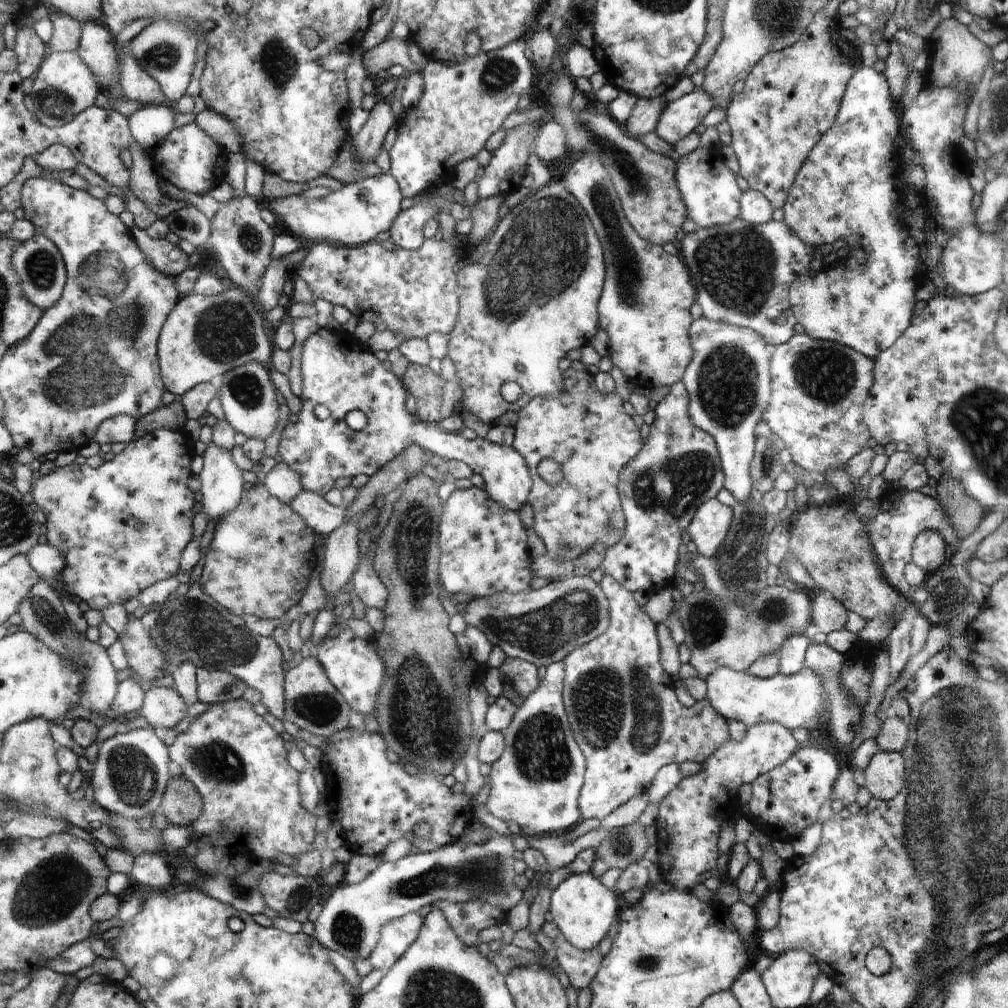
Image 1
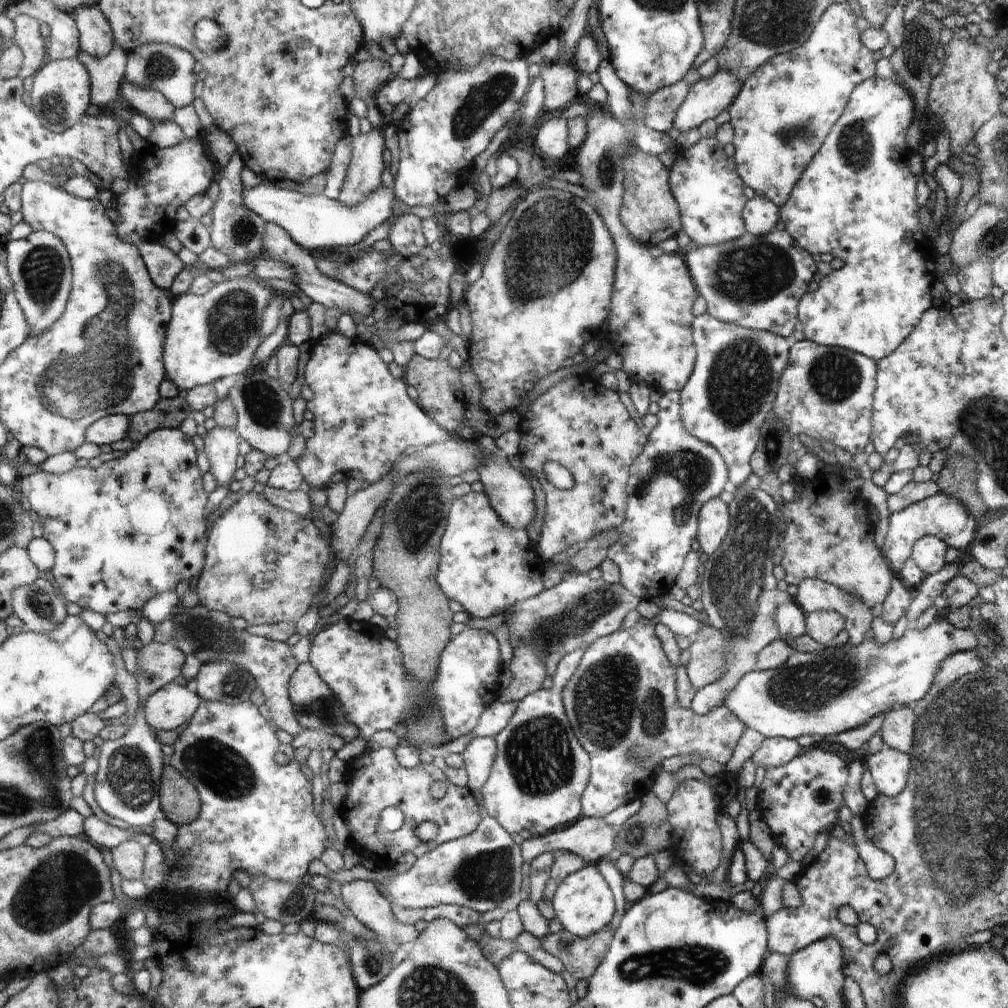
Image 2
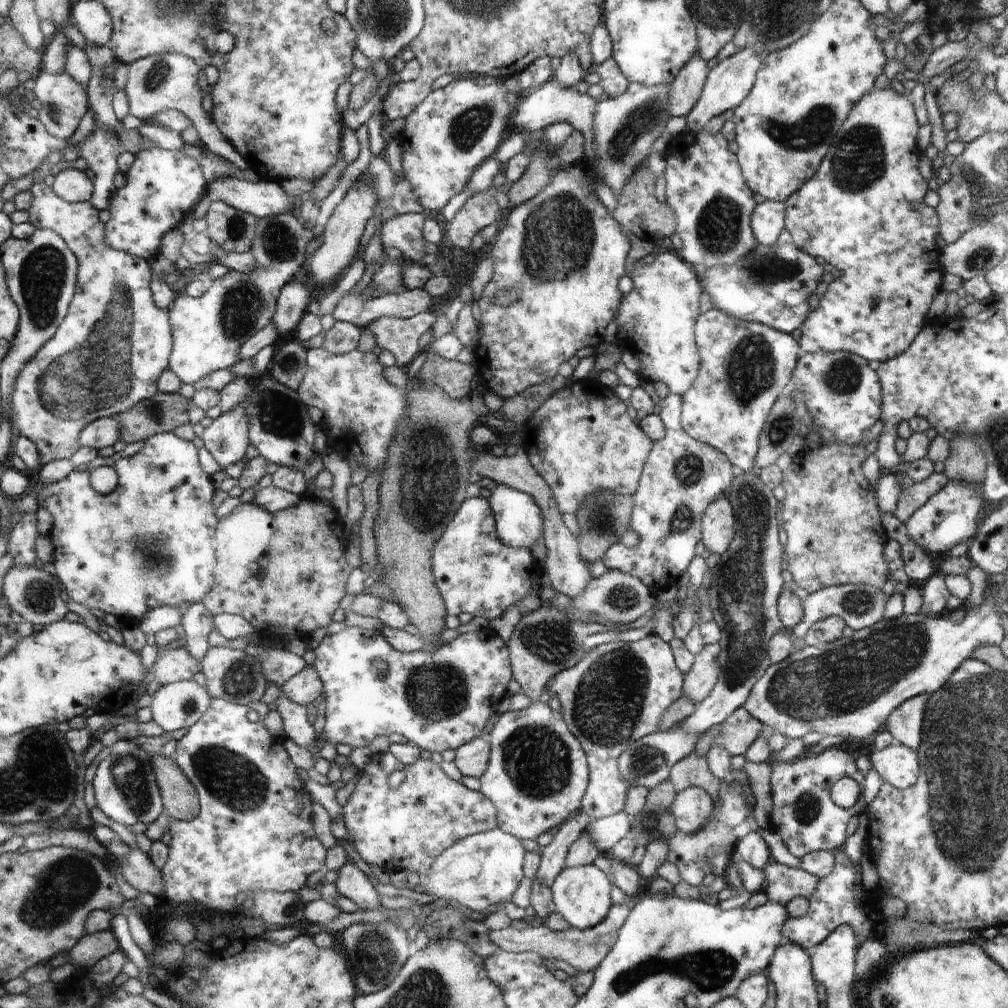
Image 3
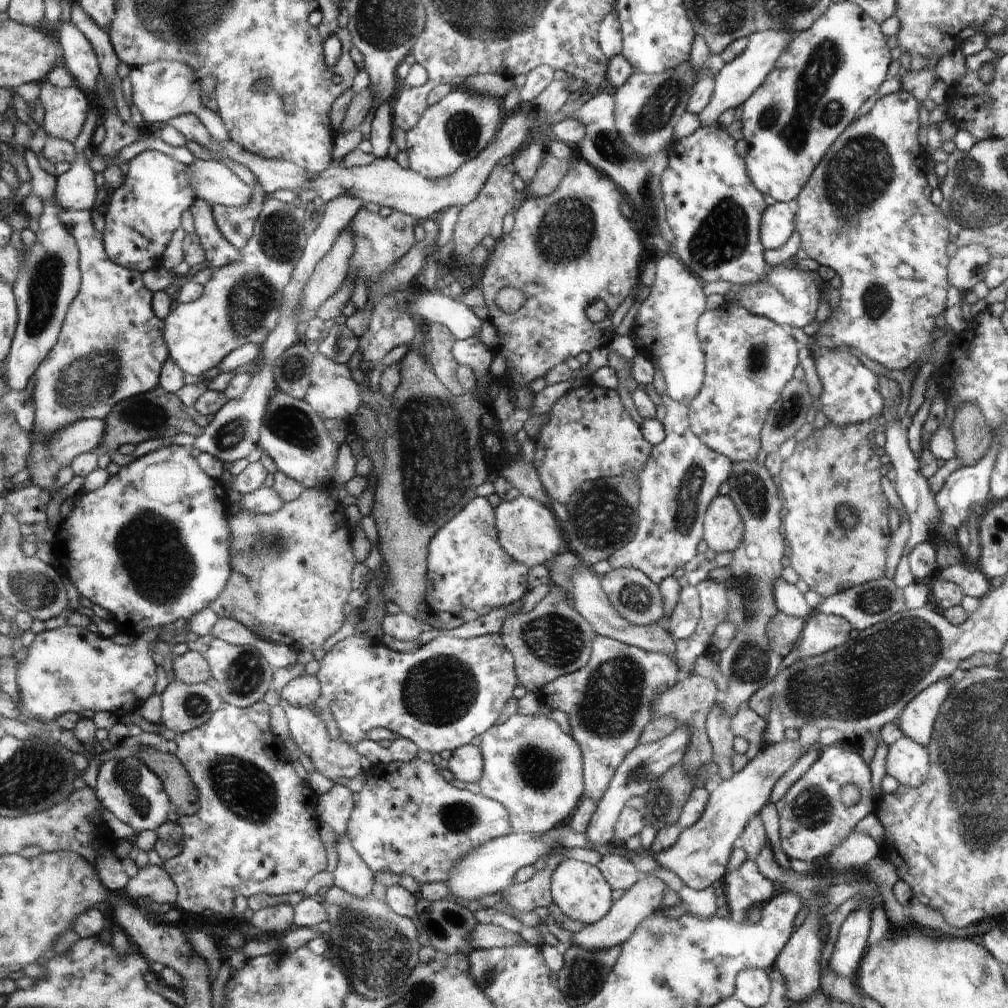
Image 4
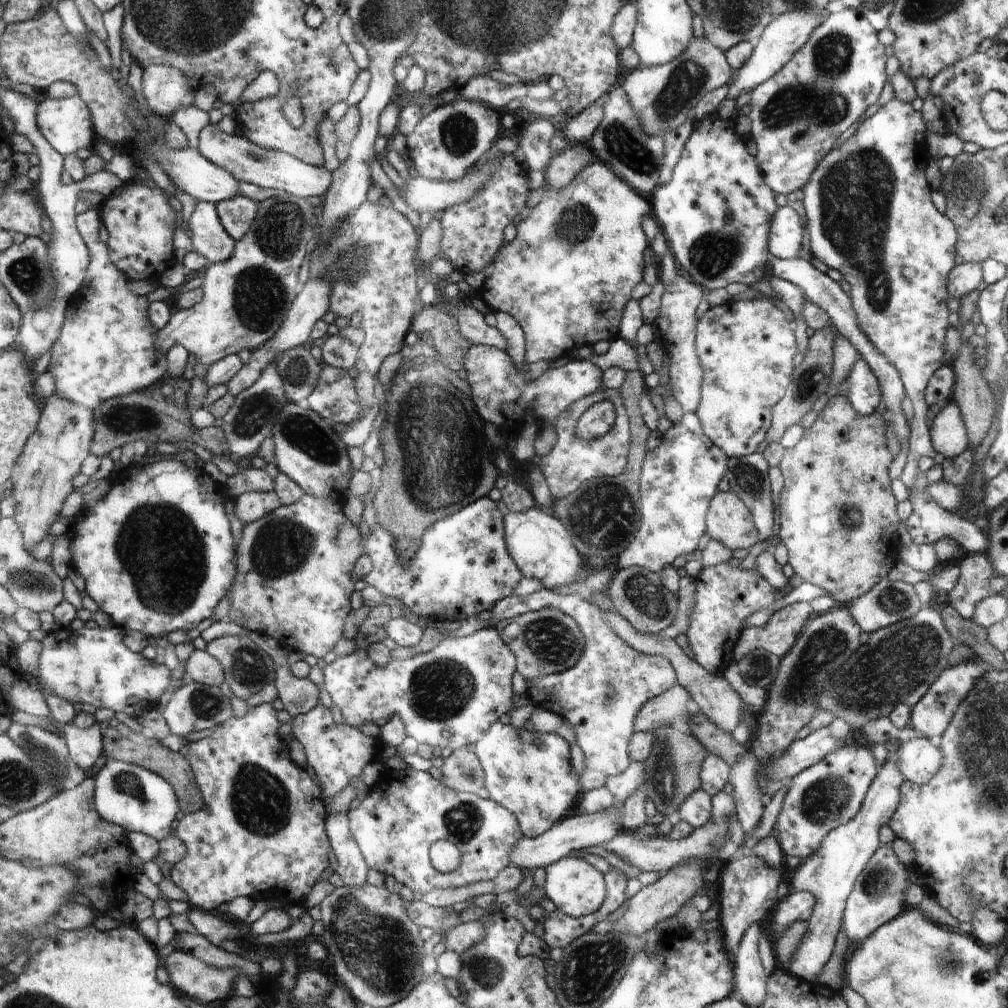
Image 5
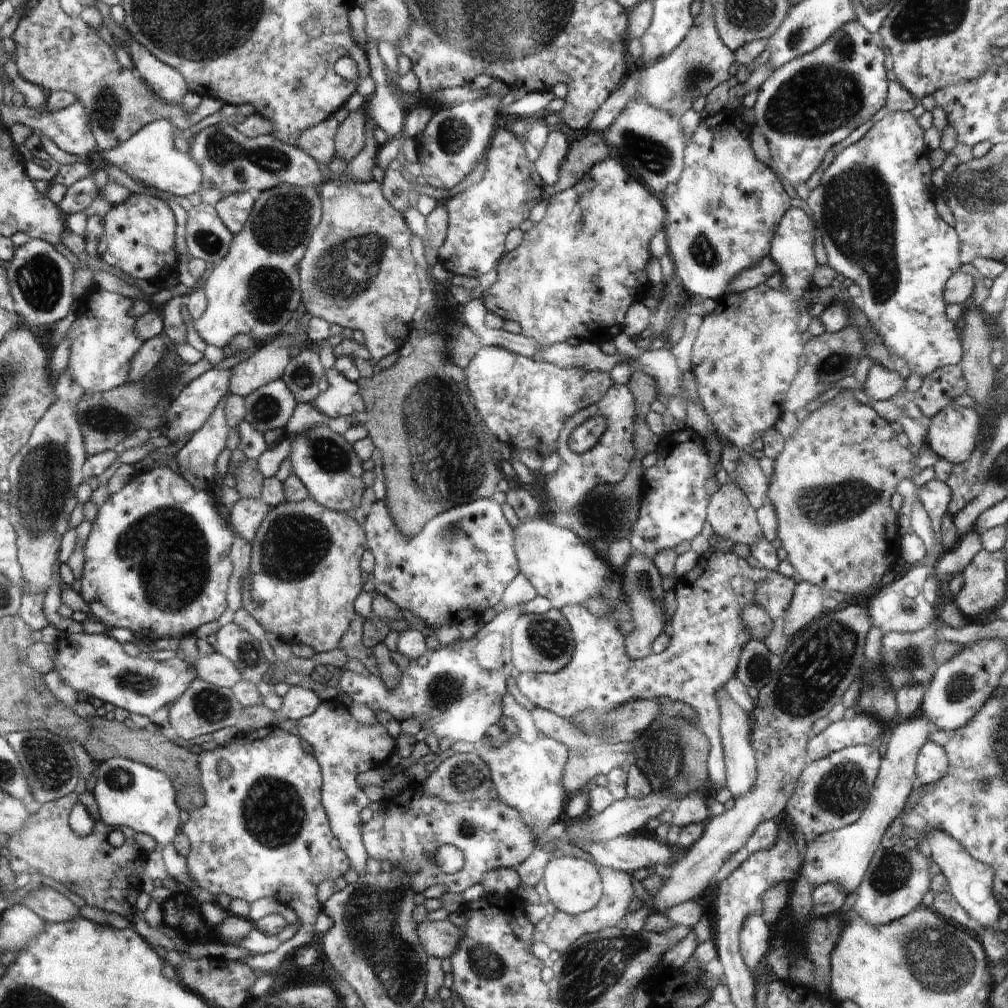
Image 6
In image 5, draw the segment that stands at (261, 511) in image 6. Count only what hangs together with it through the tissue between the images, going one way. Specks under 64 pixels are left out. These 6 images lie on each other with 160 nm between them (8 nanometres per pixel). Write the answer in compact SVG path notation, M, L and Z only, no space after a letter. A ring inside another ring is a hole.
M252 491L235 498L236 518L244 524L255 522L279 508L279 499L275 492Z

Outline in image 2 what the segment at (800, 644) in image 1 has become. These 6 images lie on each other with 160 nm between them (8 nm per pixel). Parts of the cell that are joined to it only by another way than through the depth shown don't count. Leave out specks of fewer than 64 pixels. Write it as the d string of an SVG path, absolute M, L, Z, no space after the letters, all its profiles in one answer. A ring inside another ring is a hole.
M787 593L783 594L778 612L778 625L783 634L782 640L790 646L798 637L807 634L805 615L794 597L790 597Z

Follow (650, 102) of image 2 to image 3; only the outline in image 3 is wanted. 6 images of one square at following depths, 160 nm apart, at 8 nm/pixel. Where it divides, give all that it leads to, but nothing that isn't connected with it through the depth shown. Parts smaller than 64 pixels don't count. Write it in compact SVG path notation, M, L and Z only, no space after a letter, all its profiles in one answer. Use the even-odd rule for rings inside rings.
M698 52L671 82L671 116L686 116L702 94L709 73L707 60Z

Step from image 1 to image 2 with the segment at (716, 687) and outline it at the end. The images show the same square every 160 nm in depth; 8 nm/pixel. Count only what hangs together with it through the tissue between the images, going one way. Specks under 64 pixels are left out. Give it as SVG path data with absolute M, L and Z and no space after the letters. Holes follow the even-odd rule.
M942 620L932 621L922 630L910 626L900 638L890 639L884 644L870 638L852 646L849 641L843 646L825 646L812 654L793 650L790 658L778 668L745 674L729 692L724 705L747 728L757 730L766 737L796 739L806 734L819 739L830 739L841 732L860 728L890 709L908 707L922 700L947 658L960 651L974 651L977 644L977 638L969 628L959 629L947 620Z

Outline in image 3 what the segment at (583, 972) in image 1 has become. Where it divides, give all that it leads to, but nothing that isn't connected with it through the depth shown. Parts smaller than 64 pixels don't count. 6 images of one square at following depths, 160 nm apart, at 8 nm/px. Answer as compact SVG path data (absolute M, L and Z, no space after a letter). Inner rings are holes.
M642 894L626 897L622 903L612 905L607 917L600 922L599 925L589 929L580 930L570 927L568 930L552 931L545 924L535 928L530 924L529 928L520 931L514 929L510 925L506 928L490 931L490 940L498 949L508 951L509 953L521 953L524 951L532 951L540 954L546 960L566 961L573 966L576 971L586 972L595 970L595 968L604 960L604 957L610 952L615 943L618 930L628 918L629 912L632 912L633 906L642 898Z

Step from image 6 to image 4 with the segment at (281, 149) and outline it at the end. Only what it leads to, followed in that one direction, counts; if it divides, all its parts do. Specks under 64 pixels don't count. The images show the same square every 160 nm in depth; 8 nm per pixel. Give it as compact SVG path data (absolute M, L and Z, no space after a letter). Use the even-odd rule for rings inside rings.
M183 114L170 122L178 132L188 141L198 142L200 146L210 148L212 152L218 152L230 162L246 166L252 174L255 174L258 183L265 190L265 194L271 195L276 190L288 188L288 190L302 190L298 197L298 202L313 201L317 197L322 202L328 202L336 197L349 194L352 197L359 198L362 204L374 202L378 206L389 206L394 211L412 215L417 221L425 221L432 218L432 214L438 214L440 210L448 210L451 206L462 208L470 204L482 190L484 183L491 175L492 169L508 154L512 154L524 146L530 138L530 120L532 116L526 114L514 114L512 118L504 120L504 130L500 130L500 138L488 146L488 150L483 150L478 157L465 162L454 173L447 177L437 179L427 179L420 176L412 169L404 169L390 157L376 159L370 166L344 168L340 164L332 163L327 169L319 173L311 173L296 163L283 160L270 160L253 152L242 148L241 144L234 142L231 138L222 141L217 145L206 130L206 127L200 122L200 119L194 114Z

